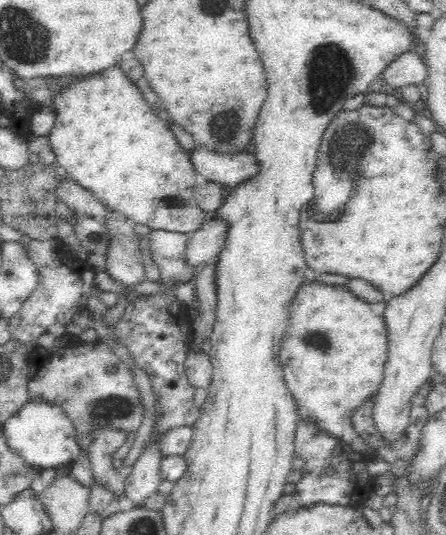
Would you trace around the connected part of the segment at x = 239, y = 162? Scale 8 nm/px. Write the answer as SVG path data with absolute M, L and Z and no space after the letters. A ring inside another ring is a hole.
M202 147L191 153L191 162L201 181L223 181L228 185L239 186L260 175L261 159L257 153L216 154Z

